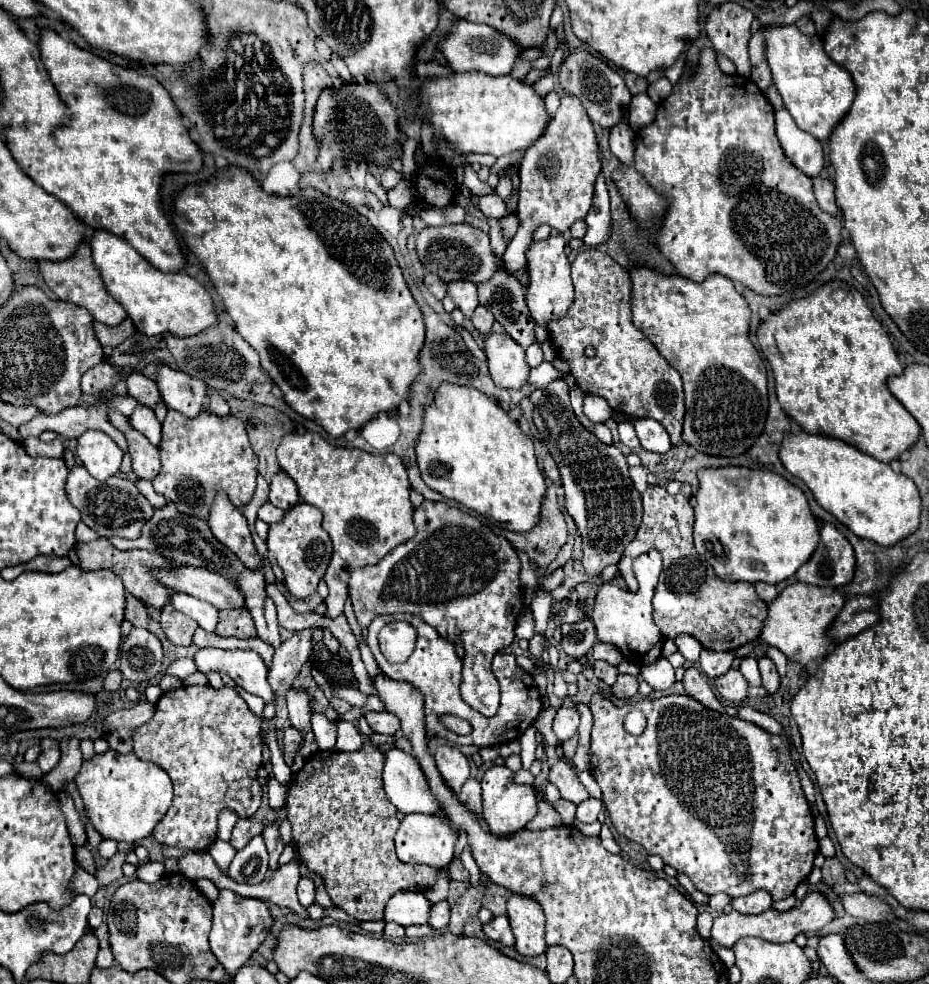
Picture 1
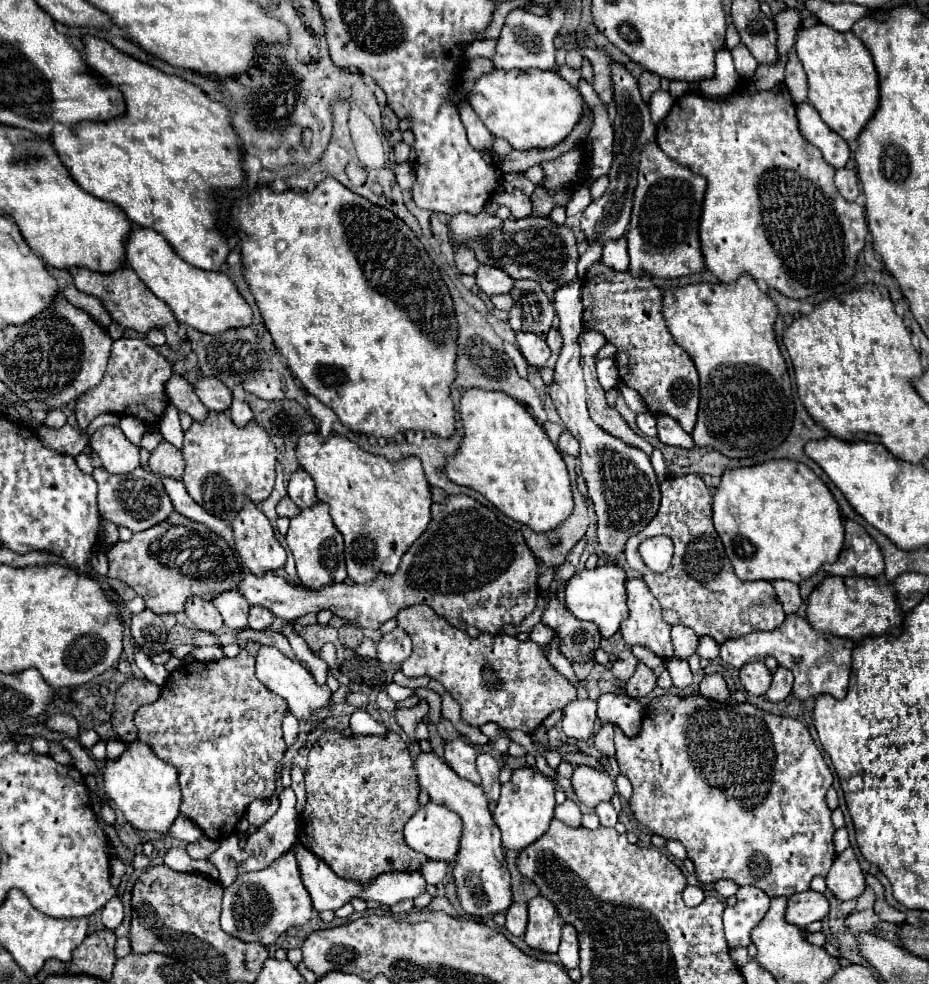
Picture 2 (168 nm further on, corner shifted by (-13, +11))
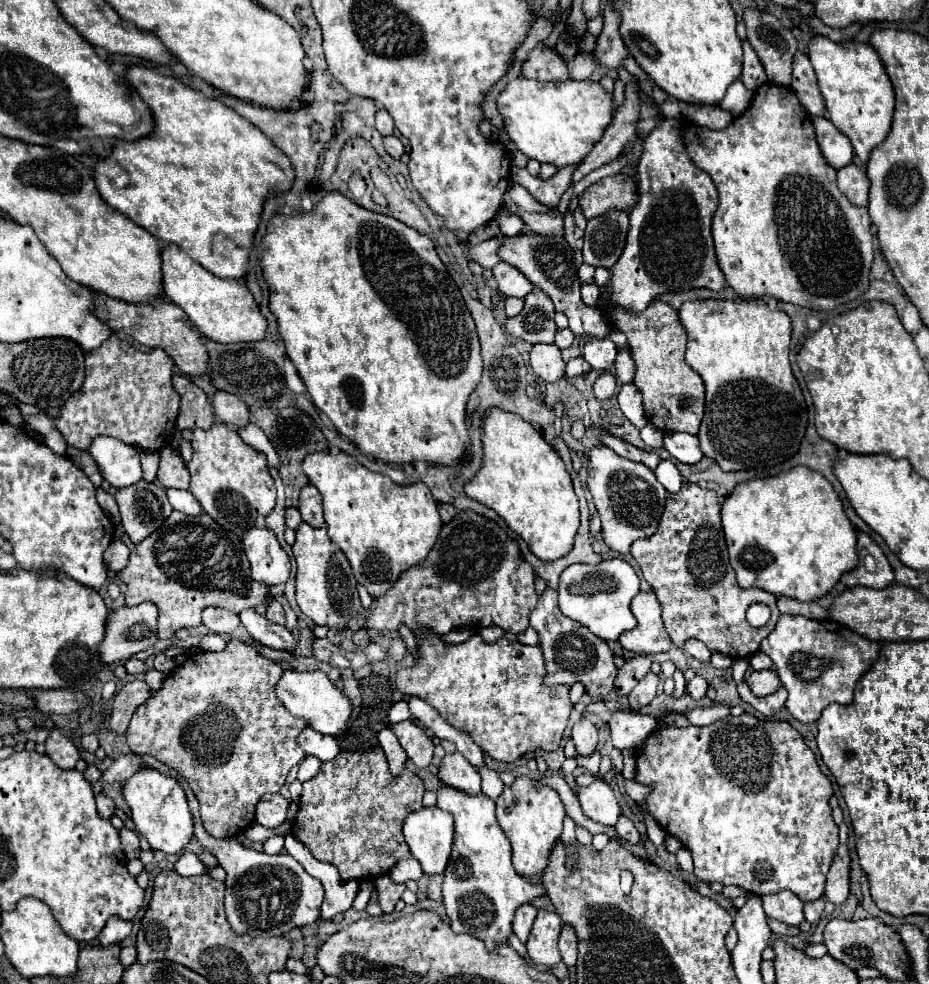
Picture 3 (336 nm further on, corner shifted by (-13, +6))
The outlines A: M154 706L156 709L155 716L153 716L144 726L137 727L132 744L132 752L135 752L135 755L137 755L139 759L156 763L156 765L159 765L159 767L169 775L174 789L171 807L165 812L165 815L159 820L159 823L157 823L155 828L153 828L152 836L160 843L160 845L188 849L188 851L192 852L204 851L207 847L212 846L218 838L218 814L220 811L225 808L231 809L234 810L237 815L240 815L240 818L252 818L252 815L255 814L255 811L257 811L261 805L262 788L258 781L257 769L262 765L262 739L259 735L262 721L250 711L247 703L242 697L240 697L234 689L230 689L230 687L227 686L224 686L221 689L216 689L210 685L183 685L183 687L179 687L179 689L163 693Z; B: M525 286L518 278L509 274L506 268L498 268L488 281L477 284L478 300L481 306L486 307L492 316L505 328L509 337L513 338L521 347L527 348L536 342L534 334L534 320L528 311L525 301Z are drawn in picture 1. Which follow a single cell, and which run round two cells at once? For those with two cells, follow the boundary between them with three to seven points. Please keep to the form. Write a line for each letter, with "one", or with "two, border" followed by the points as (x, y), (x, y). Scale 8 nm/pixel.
A: one
B: one

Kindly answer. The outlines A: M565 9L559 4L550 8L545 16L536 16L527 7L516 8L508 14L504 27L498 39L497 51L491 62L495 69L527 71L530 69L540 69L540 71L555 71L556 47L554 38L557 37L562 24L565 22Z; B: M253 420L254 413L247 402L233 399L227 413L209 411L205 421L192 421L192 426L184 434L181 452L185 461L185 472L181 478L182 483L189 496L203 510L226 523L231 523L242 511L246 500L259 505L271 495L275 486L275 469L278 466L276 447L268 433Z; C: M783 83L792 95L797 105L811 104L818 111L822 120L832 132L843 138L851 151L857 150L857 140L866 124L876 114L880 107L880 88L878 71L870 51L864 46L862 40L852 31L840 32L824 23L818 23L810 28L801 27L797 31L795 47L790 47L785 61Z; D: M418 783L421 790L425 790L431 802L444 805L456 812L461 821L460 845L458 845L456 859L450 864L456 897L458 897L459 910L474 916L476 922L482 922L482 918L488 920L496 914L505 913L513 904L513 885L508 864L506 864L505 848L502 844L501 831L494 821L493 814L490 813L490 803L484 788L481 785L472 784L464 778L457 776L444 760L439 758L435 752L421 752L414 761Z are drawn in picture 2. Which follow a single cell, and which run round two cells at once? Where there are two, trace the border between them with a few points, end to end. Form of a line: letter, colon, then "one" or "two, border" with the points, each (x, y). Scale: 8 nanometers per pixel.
A: one
B: two, border (227, 413), (237, 427), (253, 422)
C: two, border (795, 47), (794, 51), (807, 77), (807, 102)
D: one

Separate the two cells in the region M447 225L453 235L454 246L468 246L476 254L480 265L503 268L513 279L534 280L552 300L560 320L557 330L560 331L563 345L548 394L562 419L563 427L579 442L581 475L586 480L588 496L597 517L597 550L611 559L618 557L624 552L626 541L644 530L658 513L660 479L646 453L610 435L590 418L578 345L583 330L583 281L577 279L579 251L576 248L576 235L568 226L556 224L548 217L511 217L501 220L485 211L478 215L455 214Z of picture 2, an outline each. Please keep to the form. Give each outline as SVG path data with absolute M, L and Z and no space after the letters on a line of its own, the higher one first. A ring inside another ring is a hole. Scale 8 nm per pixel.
M483 211L478 215L455 214L447 225L454 246L468 246L480 265L503 268L513 279L538 282L548 299L553 299L558 288L577 280L579 251L576 235L568 226L556 224L548 217L501 220Z
M573 280L558 288L552 299L560 320L557 330L560 331L563 345L559 351L553 381L548 386L548 394L562 419L563 427L579 442L581 475L586 480L588 496L597 517L597 550L612 559L622 554L626 541L644 530L658 513L661 501L660 479L646 453L610 435L590 418L578 345L578 338L583 330L582 287L583 281Z

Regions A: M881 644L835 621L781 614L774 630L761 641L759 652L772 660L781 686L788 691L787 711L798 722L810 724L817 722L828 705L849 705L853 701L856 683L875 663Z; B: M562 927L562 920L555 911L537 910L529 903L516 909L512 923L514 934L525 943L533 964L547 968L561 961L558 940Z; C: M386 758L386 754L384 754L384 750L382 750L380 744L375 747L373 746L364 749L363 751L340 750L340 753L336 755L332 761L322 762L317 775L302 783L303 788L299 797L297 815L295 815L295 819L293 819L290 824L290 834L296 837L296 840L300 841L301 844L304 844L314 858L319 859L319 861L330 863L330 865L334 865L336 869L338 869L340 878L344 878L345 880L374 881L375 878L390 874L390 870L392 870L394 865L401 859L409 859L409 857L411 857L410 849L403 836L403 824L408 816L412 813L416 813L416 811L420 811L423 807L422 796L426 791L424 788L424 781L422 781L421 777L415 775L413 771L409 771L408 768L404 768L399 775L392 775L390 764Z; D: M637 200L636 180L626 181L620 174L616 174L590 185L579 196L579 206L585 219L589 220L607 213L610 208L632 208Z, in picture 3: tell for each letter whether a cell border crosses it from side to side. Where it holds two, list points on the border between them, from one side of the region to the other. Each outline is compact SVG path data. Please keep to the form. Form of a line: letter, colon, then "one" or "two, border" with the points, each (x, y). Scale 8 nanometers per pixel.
A: one
B: two, border (537, 910), (531, 927), (525, 944)
C: one
D: one

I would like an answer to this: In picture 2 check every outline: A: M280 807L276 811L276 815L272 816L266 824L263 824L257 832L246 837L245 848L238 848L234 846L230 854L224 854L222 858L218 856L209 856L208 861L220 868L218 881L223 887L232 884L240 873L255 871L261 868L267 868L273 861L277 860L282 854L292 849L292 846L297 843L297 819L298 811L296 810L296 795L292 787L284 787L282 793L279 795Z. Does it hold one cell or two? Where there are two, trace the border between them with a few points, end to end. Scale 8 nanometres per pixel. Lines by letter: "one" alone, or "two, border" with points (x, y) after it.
A: one

